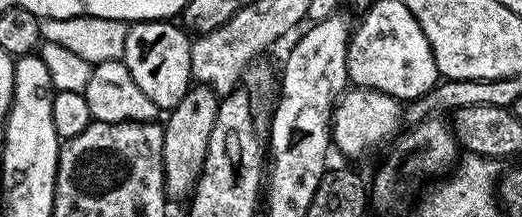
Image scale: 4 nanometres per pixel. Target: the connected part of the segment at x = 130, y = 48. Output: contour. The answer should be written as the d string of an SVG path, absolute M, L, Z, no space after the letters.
M147 19L141 23L130 23L128 41L124 41L124 57L132 81L148 96L148 101L157 105L159 112L169 113L192 86L190 70L191 36L177 22L164 19Z

